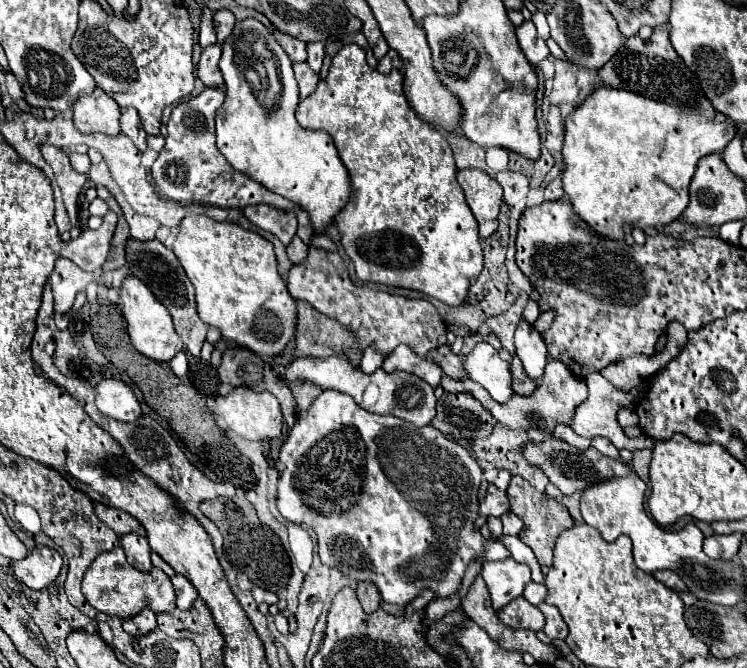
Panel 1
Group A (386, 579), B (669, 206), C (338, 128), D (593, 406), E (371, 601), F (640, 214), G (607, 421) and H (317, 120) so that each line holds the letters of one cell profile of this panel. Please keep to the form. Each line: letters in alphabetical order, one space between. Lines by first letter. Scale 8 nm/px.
A
B F
C H
D G
E

